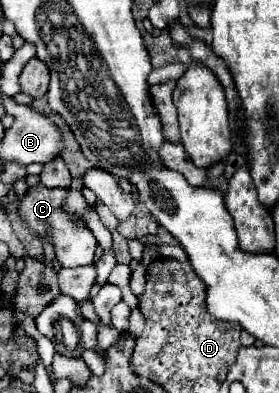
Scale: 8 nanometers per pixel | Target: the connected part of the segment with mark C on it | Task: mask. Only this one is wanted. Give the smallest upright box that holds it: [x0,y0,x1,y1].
[17,183,97,267]

